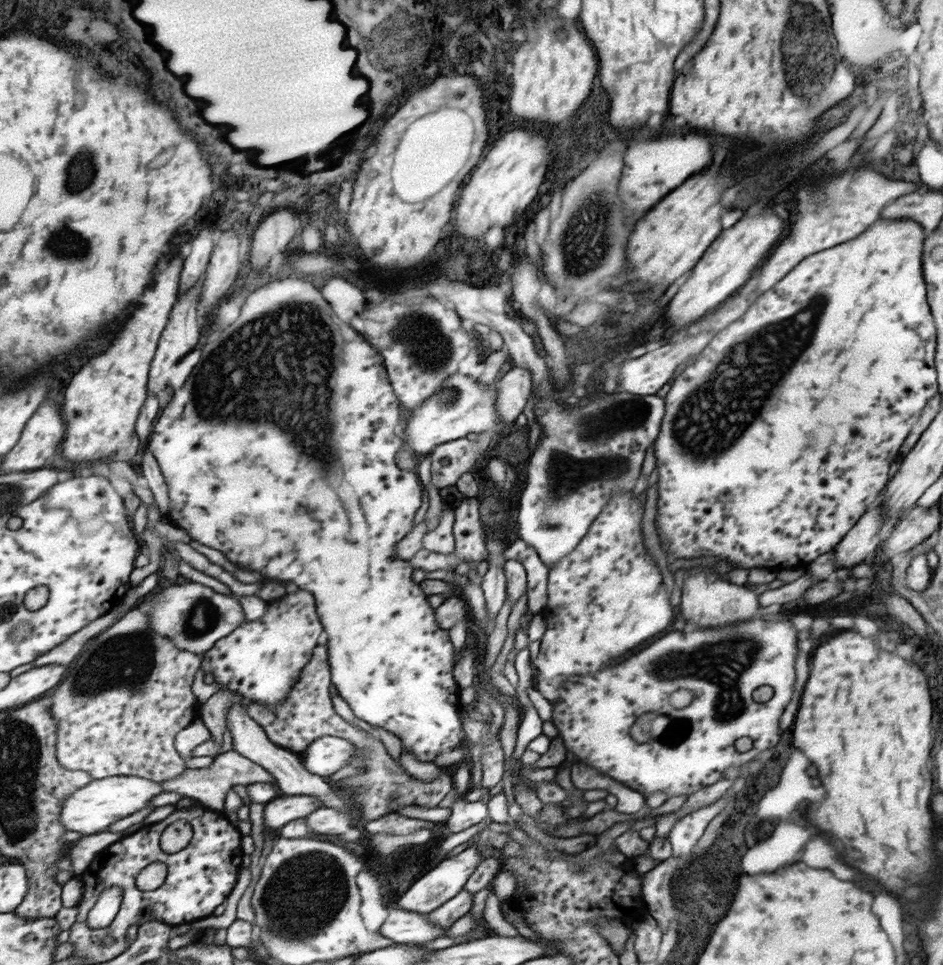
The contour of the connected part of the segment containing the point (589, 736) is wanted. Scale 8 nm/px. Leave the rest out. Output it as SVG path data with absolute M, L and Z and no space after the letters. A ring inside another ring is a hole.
M745 620L737 622L736 626L721 626L717 628L686 627L681 631L669 631L655 642L649 642L638 650L637 654L626 657L623 666L615 666L613 670L605 670L605 674L593 674L593 678L577 680L579 686L569 688L565 698L552 705L551 724L554 725L558 737L563 740L565 748L571 750L581 762L597 768L609 778L633 788L645 796L647 793L659 791L665 798L677 795L687 796L701 790L707 784L713 784L723 776L727 766L738 767L747 762L755 754L765 748L771 748L777 740L777 724L785 704L793 692L793 662L795 662L795 636L789 622L771 622L771 620ZM758 686L773 688L773 696L767 702L757 703L751 699L751 692ZM677 690L691 692L690 705L685 710L673 712L669 704L669 696ZM643 714L661 714L669 720L675 720L679 726L679 748L673 744L659 748L659 738L649 740L645 744L635 742L629 736L631 724L637 716ZM747 736L752 746L746 752L735 750L735 740Z

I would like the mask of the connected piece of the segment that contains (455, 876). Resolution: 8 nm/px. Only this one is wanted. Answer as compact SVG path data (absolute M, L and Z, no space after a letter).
M479 831L471 836L471 846L468 846L452 857L444 858L411 884L401 894L401 898L397 900L396 907L401 910L426 915L428 912L441 906L449 898L453 898L462 889L462 886L465 885L465 882L469 879L469 875L475 870L475 867L481 862L476 849L478 836Z

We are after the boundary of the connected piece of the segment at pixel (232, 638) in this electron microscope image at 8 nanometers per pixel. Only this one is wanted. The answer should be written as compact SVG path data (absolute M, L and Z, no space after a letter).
M299 590L283 596L281 600L269 604L267 614L257 622L243 622L228 637L216 642L212 650L203 655L202 670L215 674L215 680L221 685L220 690L231 690L235 694L249 698L266 706L279 706L287 700L289 692L299 682L301 672L312 662L314 653L320 645L324 622L318 614L317 600L309 590Z

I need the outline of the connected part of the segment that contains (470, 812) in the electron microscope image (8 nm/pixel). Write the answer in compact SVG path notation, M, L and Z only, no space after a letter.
M451 787L449 793L445 794L443 798L438 802L437 807L449 808L449 818L444 826L447 827L450 834L455 832L461 832L473 824L481 822L488 817L486 805L481 801L465 802L463 795L455 794L455 790Z

